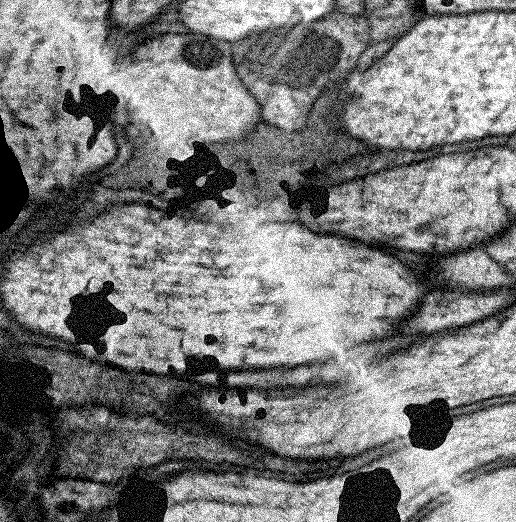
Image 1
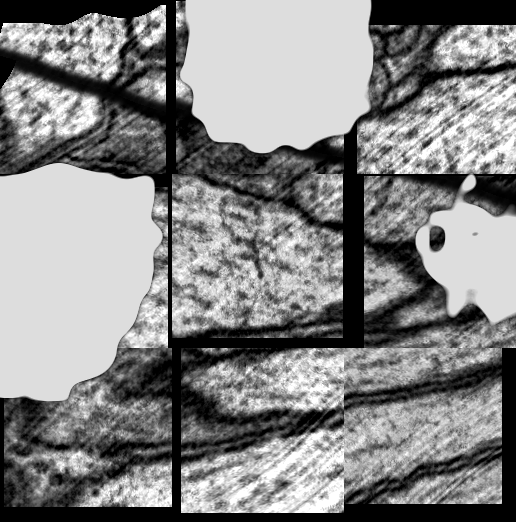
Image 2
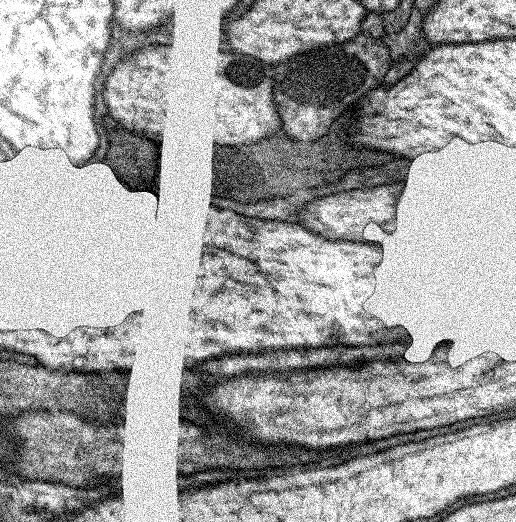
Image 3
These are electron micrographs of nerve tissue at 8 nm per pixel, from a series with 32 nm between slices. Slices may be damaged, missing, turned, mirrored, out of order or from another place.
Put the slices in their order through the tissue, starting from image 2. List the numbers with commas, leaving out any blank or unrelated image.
2, 3, 1

